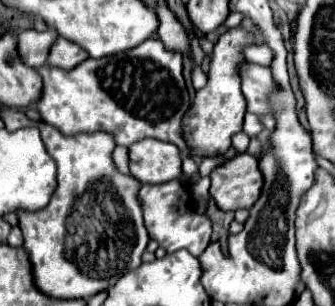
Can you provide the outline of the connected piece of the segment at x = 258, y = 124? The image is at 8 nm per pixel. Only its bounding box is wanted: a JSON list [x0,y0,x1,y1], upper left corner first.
[244,113,264,137]

